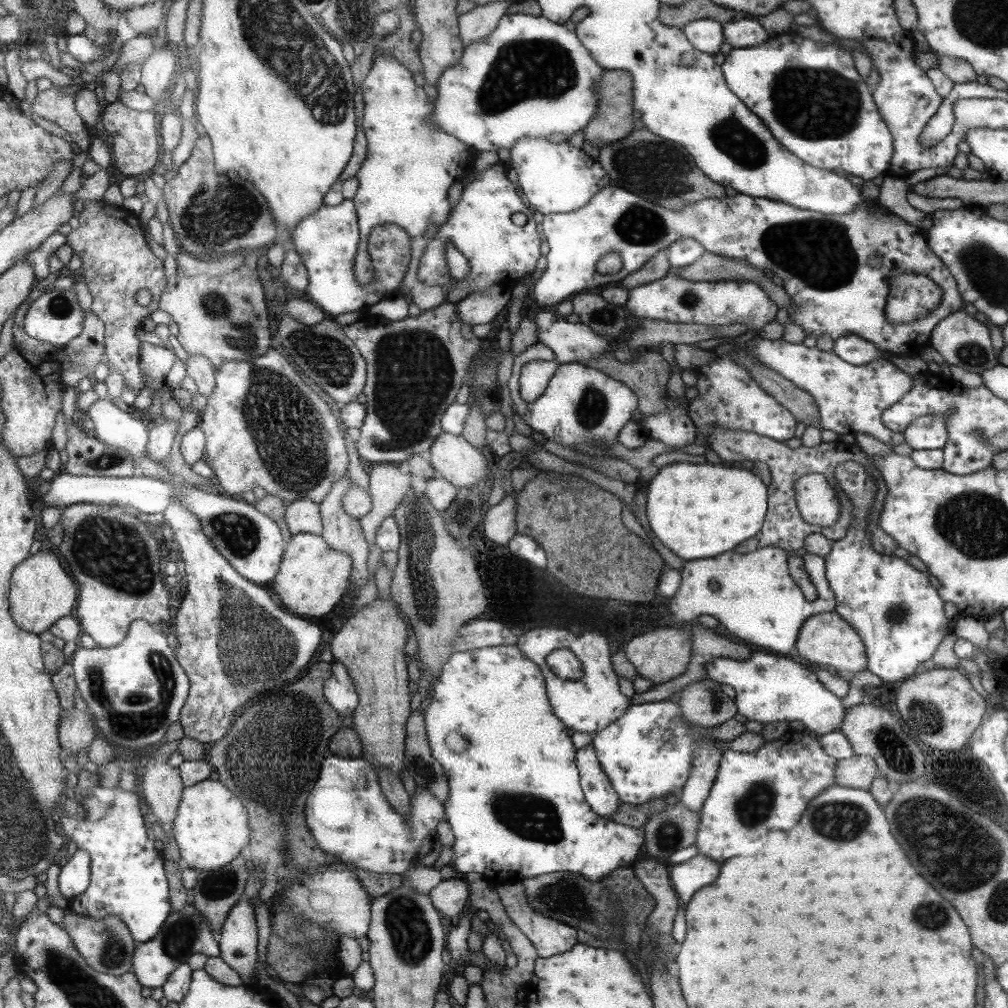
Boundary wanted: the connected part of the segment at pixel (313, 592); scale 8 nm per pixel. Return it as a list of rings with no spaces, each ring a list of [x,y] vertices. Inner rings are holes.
[[[301,532],[289,536],[287,541],[288,546],[280,564],[280,572],[272,578],[268,588],[277,594],[278,601],[285,610],[291,610],[293,614],[299,614],[302,618],[321,618],[339,602],[341,594],[346,592],[351,559],[340,550],[331,550],[317,534]]]

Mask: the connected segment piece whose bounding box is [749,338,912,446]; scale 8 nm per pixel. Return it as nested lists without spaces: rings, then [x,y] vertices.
[[[760,339],[749,346],[750,357],[755,357],[765,366],[771,366],[795,386],[809,393],[818,408],[821,429],[837,434],[868,434],[883,444],[904,442],[902,433],[884,427],[880,414],[900,400],[911,389],[912,377],[889,360],[878,358],[867,365],[853,366],[833,352],[805,347],[802,343],[788,343],[783,339]]]

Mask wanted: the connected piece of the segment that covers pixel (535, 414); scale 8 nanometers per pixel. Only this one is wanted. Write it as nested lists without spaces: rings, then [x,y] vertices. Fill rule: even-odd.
[[[535,343],[528,346],[512,360],[512,371],[507,380],[507,388],[512,404],[518,416],[532,431],[546,436],[546,440],[570,447],[572,444],[587,444],[597,448],[609,448],[615,444],[619,428],[631,418],[637,408],[637,398],[630,387],[617,379],[607,378],[605,373],[593,366],[581,362],[559,363],[545,390],[526,403],[519,394],[518,378],[524,364],[530,360],[553,360],[555,355],[544,344]]]

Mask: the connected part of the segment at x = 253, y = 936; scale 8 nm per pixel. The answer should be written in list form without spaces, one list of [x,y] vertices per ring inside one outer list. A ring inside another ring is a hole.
[[[241,897],[227,913],[219,933],[219,958],[232,968],[243,985],[256,984],[252,977],[257,963],[257,929],[253,903]]]

